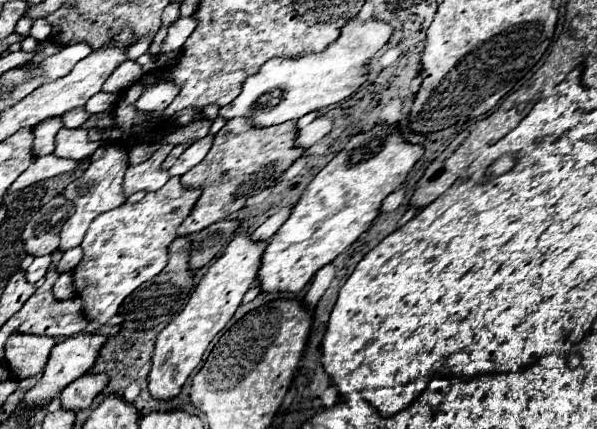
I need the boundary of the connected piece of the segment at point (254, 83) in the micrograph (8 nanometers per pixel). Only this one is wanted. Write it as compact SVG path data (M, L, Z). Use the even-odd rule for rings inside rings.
M357 18L347 22L341 30L341 36L331 44L327 46L323 52L319 54L305 54L305 56L297 56L297 58L275 58L275 60L267 60L257 74L253 76L247 76L243 80L243 86L241 86L241 92L239 96L223 106L219 110L219 116L229 120L229 118L237 118L237 116L243 116L243 118L253 118L255 126L273 126L273 124L281 124L281 122L287 122L287 120L299 120L301 116L313 112L313 110L321 110L321 108L327 108L327 106L333 106L345 98L349 98L351 94L357 92L357 88L367 80L367 62L369 58L391 38L391 32L393 28L387 24L387 22L379 22L379 20L365 20L365 22L359 22ZM281 90L281 96L279 96L279 102L275 104L275 92Z

